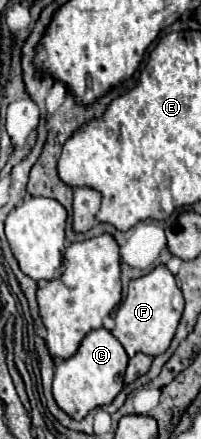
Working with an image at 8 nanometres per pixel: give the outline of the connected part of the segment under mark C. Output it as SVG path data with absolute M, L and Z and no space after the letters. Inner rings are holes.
M106 328L88 332L78 352L56 366L52 392L58 408L64 410L72 420L82 420L90 410L112 404L112 400L118 396L118 392L124 386L122 378L124 378L126 366L128 366L128 356L122 344Z

